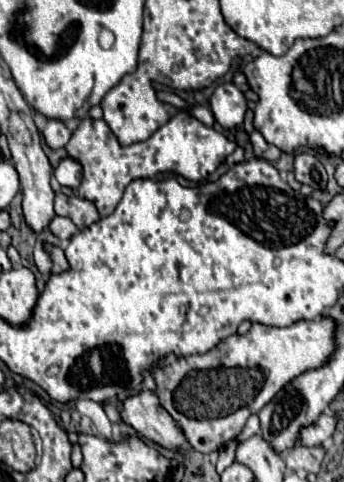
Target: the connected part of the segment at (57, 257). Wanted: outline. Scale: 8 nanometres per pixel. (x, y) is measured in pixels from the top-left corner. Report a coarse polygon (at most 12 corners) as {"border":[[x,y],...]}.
{"border":[[45,245],[53,263],[67,271],[67,259],[59,247]]}

